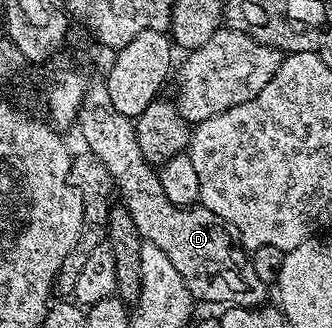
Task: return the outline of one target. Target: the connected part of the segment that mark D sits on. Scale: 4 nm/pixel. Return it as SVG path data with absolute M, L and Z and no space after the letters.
M105 84L85 86L76 129L82 132L82 141L86 144L83 146L107 169L117 196L126 206L128 215L132 215L132 223L136 223L136 231L140 231L142 240L160 247L160 251L168 255L172 267L180 271L180 279L184 279L184 287L188 287L195 302L211 301L221 307L239 305L252 309L267 300L267 282L256 275L247 254L236 247L231 230L223 221L212 211L177 205L164 195L158 169L146 161L137 142L135 122L116 111Z

